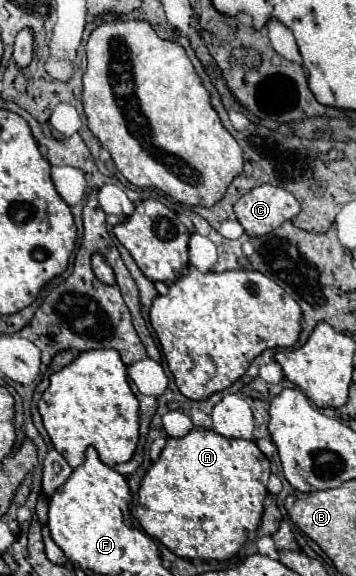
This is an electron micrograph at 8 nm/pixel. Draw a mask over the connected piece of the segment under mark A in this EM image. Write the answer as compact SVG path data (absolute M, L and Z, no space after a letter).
M194 428L184 438L168 438L158 462L142 478L138 500L132 508L134 518L142 524L148 536L162 542L176 556L186 560L228 560L232 558L248 536L258 530L264 512L264 498L268 494L266 482L270 478L270 460L258 450L252 440L226 440L214 430Z

